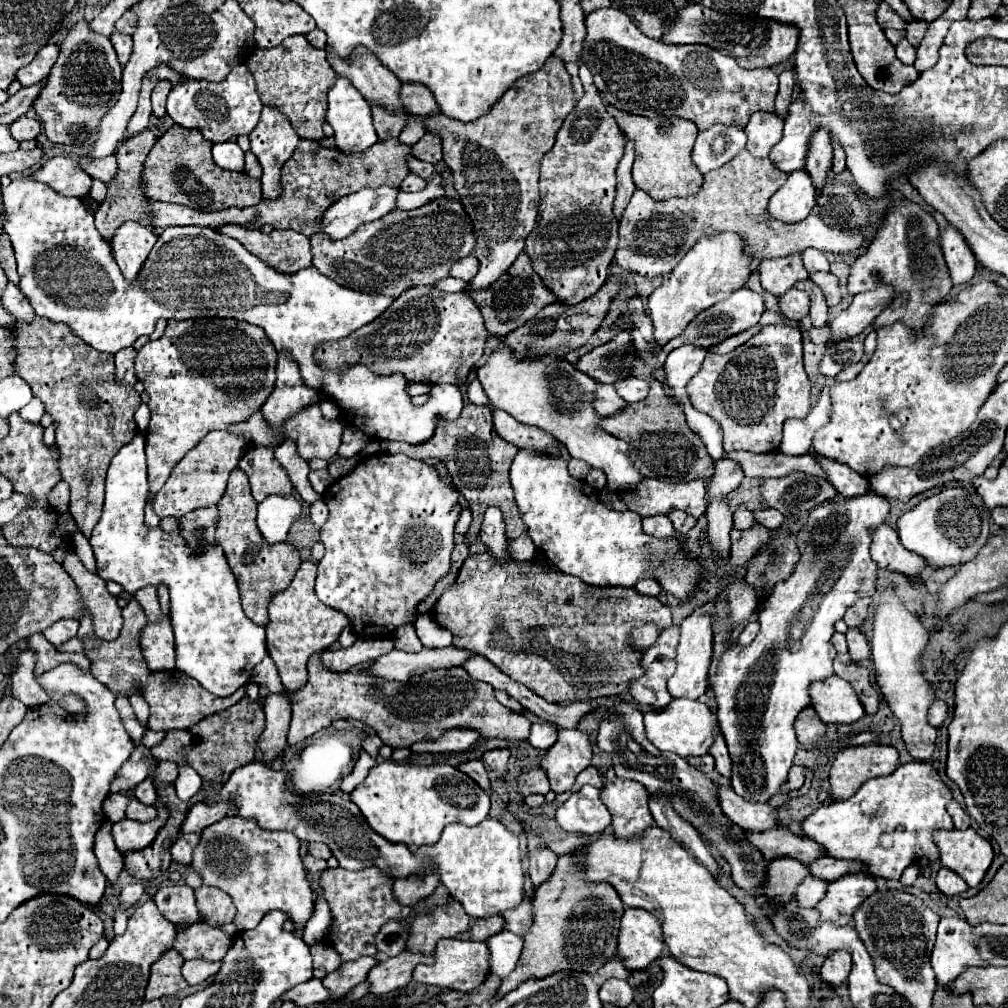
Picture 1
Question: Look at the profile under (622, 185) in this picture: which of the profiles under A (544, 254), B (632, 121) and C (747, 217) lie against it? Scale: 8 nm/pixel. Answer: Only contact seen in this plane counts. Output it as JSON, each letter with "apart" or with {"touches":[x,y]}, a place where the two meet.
{"A":{"touches":[615,182]},"B":{"touches":[633,162]},"C":{"touches":[627,205]}}

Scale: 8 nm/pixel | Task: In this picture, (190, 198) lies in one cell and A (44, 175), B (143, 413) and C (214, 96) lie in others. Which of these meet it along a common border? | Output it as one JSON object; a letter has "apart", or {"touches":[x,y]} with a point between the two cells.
{"A":"apart","B":"apart","C":{"touches":[195,129]}}

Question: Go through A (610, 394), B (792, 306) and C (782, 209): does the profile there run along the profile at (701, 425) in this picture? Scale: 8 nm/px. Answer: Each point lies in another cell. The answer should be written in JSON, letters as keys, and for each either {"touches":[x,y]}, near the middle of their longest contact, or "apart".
{"A":"apart","B":"apart","C":"apart"}

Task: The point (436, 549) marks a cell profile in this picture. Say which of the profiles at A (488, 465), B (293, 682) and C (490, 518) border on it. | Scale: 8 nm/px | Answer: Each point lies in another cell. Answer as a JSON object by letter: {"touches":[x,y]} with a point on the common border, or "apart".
{"A":{"touches":[438,581]},"B":{"touches":[325,603]},"C":"apart"}

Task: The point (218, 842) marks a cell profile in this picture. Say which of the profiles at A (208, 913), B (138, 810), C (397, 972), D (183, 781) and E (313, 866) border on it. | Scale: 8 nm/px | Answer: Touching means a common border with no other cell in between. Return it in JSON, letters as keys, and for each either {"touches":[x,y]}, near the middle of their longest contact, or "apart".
{"A":{"touches":[227,895]},"B":"apart","C":"apart","D":"apart","E":{"touches":[304,866]}}

